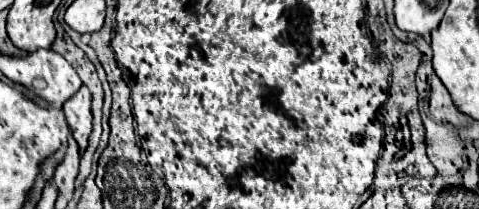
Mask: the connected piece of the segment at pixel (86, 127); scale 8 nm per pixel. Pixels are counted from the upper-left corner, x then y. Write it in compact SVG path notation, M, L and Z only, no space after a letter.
M81 86L81 90L63 106L63 112L67 116L69 128L73 130L73 138L81 146L81 152L87 148L87 138L93 130L93 114L91 114L91 90L87 86Z

